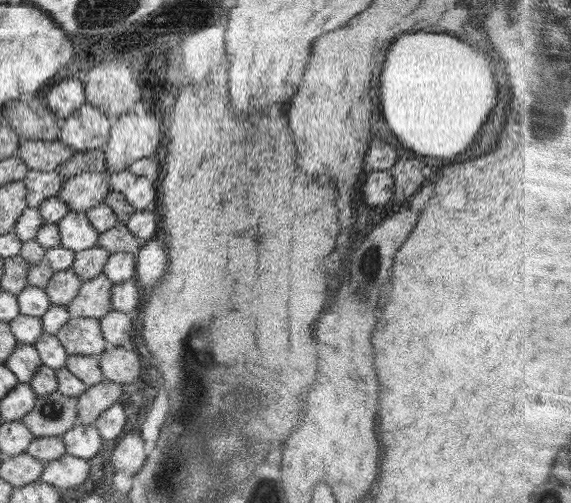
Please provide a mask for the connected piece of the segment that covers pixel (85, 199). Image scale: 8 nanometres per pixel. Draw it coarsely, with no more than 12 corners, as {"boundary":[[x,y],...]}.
{"boundary":[[71,171],[57,197],[87,212],[105,201],[109,173]]}

